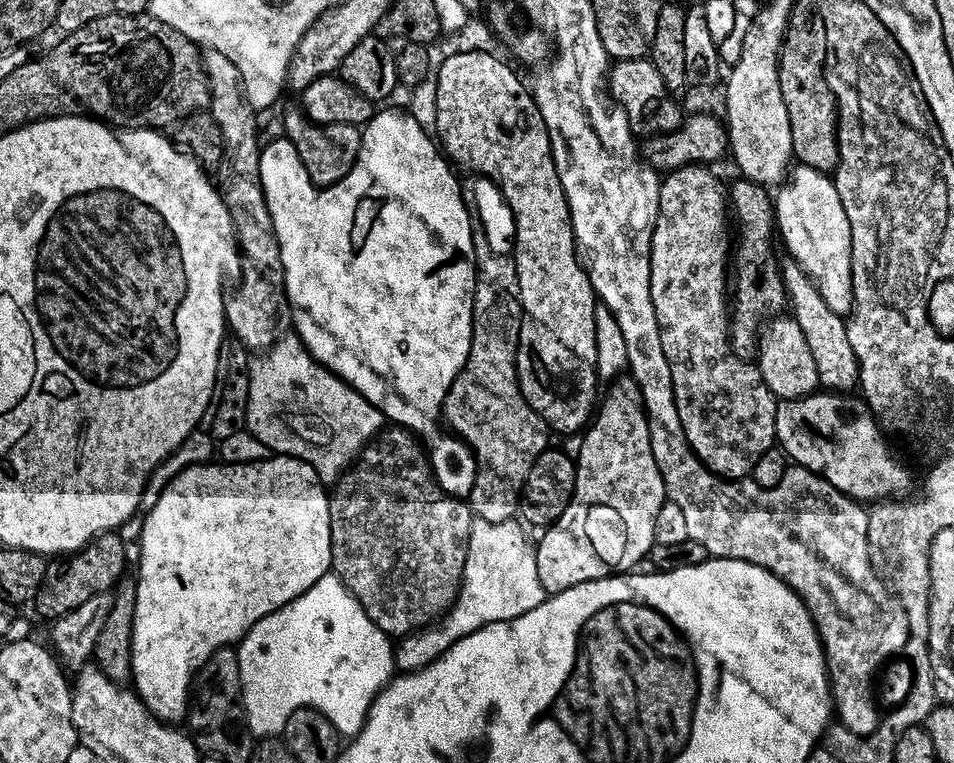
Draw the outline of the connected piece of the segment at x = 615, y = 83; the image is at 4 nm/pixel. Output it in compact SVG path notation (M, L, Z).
M651 59L615 61L608 69L606 87L609 96L618 106L622 106L632 127L632 134L637 138L649 138L673 132L682 123L681 105L674 93L666 90L666 82L662 82Z

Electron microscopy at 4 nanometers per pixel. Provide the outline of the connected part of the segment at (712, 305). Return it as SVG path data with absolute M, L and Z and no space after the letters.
M690 163L684 167L669 171L660 181L660 205L656 215L656 225L652 231L652 249L650 250L650 298L654 302L654 314L658 318L658 330L662 334L662 350L666 353L666 362L670 362L670 382L674 402L678 406L678 418L686 434L686 442L692 447L692 453L702 461L704 467L721 478L743 480L752 471L752 467L777 443L776 410L778 398L766 386L759 367L755 363L747 364L743 355L737 354L730 343L730 292L724 289L724 267L730 264L730 244L728 248L728 224L730 228L730 196L720 185L720 180L711 172L711 167L703 163Z

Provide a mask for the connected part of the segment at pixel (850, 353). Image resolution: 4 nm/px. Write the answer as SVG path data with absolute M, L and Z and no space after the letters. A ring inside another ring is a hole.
M788 258L783 261L782 275L791 319L798 322L806 338L806 346L810 346L810 354L814 358L814 366L818 369L821 385L827 391L837 394L851 393L859 385L860 367L858 358L854 358L854 348L850 346L845 317L839 312L830 310L830 306L822 302L822 294L818 294L812 279L796 265L795 260Z

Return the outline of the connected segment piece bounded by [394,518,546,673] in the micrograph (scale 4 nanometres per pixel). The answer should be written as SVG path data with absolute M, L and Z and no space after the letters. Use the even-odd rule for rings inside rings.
M516 518L506 522L488 522L488 526L496 526L494 542L498 542L498 562L494 558L494 564L470 566L468 578L474 580L468 580L466 586L466 594L480 594L480 604L472 604L470 608L468 604L460 604L458 608L451 607L454 614L445 613L450 618L448 622L440 622L437 626L429 626L399 637L394 648L394 664L401 673L422 670L466 634L473 633L484 625L518 618L522 615L522 610L534 610L534 606L546 599L544 587L538 578L536 549L533 541L524 537L519 523L521 521Z

